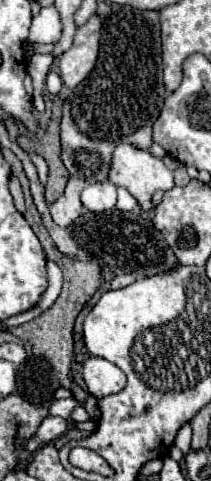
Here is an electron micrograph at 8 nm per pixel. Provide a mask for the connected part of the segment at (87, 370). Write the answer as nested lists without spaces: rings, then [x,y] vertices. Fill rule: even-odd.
[[[102,357],[86,359],[82,375],[84,375],[90,395],[94,395],[98,399],[120,393],[126,385],[126,375],[114,363],[106,361]]]

